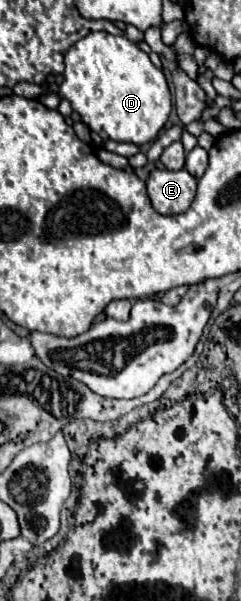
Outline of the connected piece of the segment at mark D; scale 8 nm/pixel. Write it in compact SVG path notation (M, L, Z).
M91 32L69 48L59 90L103 140L147 144L157 138L171 112L171 94L163 72L135 42L107 32Z

